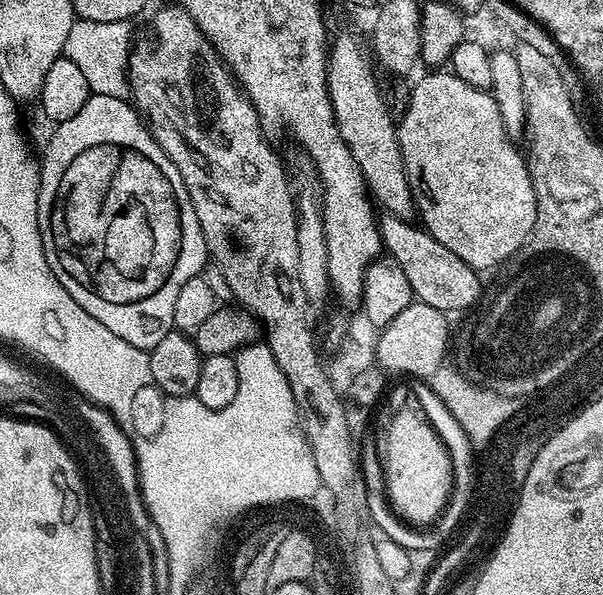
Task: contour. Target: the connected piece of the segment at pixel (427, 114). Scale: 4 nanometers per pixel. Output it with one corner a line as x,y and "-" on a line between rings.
432,70
429,76
424,76
412,88
412,93
408,96
408,105
404,108
404,117
399,117
396,130
396,141
402,150
402,162
406,166
406,178
412,191
412,197
416,203
419,223
434,239
452,250
464,263
475,270
482,268
492,268
495,264
503,265
507,262
527,241
528,236
536,225
536,191
532,185
532,179
528,173
528,165
525,157
515,148
513,137
509,136
506,126
502,126
502,114
498,114
498,106
494,102
491,91
475,88
462,78
453,76
448,70

